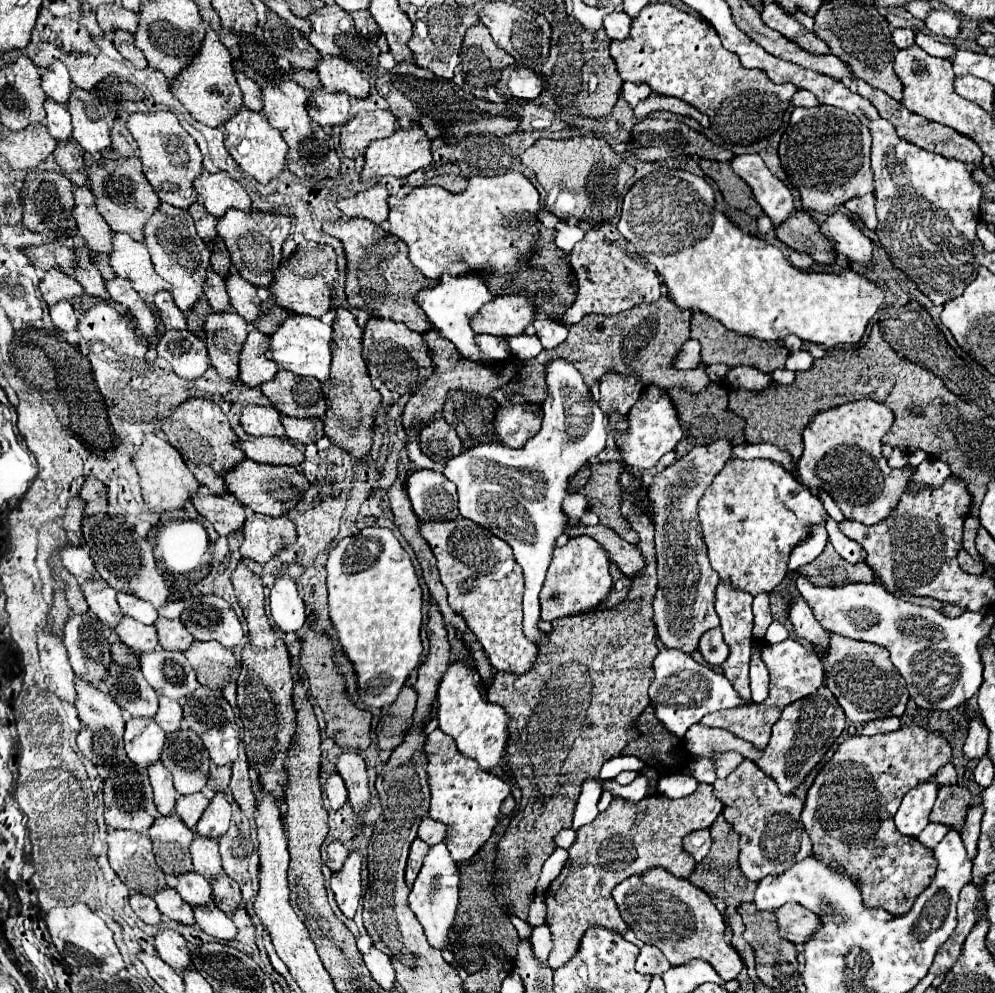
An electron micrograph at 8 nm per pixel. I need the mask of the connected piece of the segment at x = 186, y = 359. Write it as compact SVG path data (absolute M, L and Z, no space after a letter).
M167 330L157 344L157 354L165 358L177 376L197 380L209 368L207 346L189 330Z

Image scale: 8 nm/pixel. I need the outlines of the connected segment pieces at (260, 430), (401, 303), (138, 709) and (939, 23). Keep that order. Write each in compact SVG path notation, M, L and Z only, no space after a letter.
M247 406L241 412L241 426L253 438L257 436L285 436L281 414L273 406Z
M341 218L337 222L325 222L323 230L339 238L347 256L347 284L345 294L351 308L365 310L371 318L389 318L407 324L415 332L427 332L431 322L417 304L417 294L425 284L433 284L427 276L417 272L409 262L409 248L397 236L383 226L375 226L365 218Z
M111 664L109 676L103 680L109 696L135 718L153 718L157 714L159 696L141 676L141 670Z
M929 10L925 18L925 26L933 34L941 34L947 38L955 38L959 34L959 20L953 12L947 10Z

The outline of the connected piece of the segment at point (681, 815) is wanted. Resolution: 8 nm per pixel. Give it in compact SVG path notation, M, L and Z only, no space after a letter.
M699 784L693 794L679 800L665 798L663 794L645 796L637 804L613 798L611 806L597 820L577 830L577 840L569 848L569 860L545 894L547 924L553 932L553 950L547 962L559 968L573 958L591 926L625 934L627 924L619 916L619 908L611 896L613 888L629 876L655 866L665 866L677 878L687 878L695 868L695 860L681 848L681 840L693 830L709 828L719 812L721 800L713 796L711 784Z

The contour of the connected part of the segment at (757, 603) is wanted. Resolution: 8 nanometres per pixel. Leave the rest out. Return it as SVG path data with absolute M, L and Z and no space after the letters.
M761 592L755 596L753 600L753 616L755 616L755 626L753 626L753 636L755 638L763 638L769 624L773 622L771 618L771 610L769 610L769 598L771 594L767 592Z

